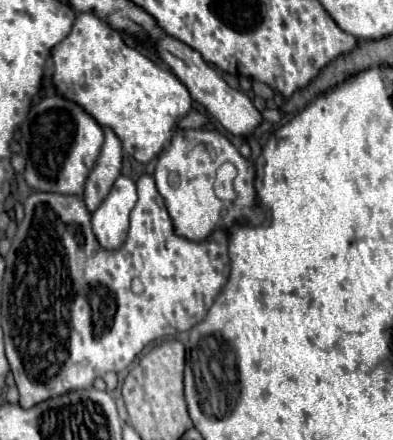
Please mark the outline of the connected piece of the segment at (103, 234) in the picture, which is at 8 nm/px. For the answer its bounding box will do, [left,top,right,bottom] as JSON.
[93,175,137,249]

